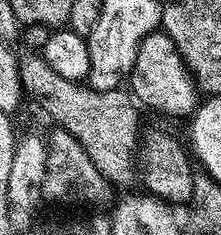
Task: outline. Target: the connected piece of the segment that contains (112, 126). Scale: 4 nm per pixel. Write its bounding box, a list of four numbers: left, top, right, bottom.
[17,51,141,186]

